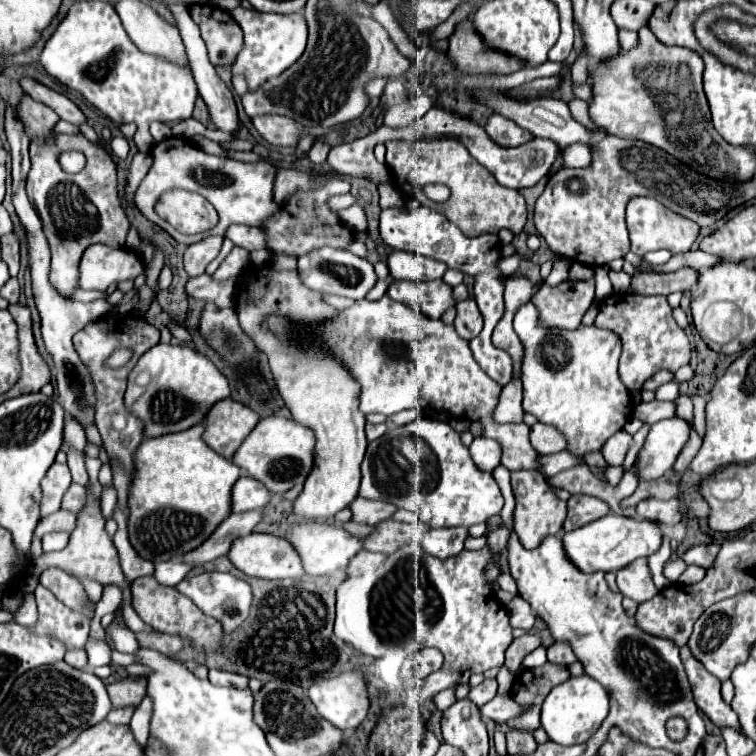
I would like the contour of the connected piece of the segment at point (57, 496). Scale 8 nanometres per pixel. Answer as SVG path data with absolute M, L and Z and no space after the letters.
M53 463L45 475L45 479L41 481L43 487L43 501L41 501L41 517L47 517L55 511L59 511L61 507L61 497L67 491L67 487L71 485L71 473L67 469L67 465L63 463Z

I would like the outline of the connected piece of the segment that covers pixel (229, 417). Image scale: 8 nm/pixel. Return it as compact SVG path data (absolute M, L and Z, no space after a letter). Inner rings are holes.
M233 399L217 401L205 415L203 441L215 453L229 459L243 443L243 439L251 433L251 429L257 425L257 421L259 415L249 407Z

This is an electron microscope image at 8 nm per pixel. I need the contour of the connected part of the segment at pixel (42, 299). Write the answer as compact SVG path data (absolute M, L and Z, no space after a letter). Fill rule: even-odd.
M5 105L5 135L7 135L7 143L9 143L9 153L11 153L11 175L13 175L13 207L15 213L19 217L19 221L23 223L25 231L27 231L27 243L29 243L29 269L31 269L31 285L33 285L33 297L35 297L35 305L39 309L41 315L41 333L43 333L43 341L47 351L51 353L53 361L55 361L55 377L57 377L57 389L59 389L59 399L63 399L63 409L65 413L69 413L71 417L75 417L77 421L81 421L81 425L93 423L93 415L95 415L95 393L93 393L93 385L91 385L91 377L87 373L87 367L79 361L75 349L73 349L73 335L85 327L89 321L93 321L107 314L112 310L105 299L97 299L88 303L79 301L71 301L63 295L59 295L55 291L55 287L49 283L49 243L43 235L41 229L41 219L35 213L33 205L27 199L25 193L25 179L29 173L29 139L25 135L23 123L15 113L13 105Z

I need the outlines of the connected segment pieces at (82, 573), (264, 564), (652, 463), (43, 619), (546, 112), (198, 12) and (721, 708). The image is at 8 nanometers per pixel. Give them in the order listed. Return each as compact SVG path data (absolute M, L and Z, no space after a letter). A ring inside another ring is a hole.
M87 483L87 501L85 501L85 507L77 513L77 525L71 533L69 545L61 551L43 553L41 557L34 558L29 566L29 571L35 577L39 577L40 573L44 571L44 567L59 567L59 569L73 573L73 575L79 575L79 577L97 579L101 585L115 583L115 585L119 585L119 589L129 587L131 583L125 579L119 563L111 561L111 547L115 547L115 545L105 531L105 517L101 515L101 505L99 505L97 497L93 495L91 485Z
M249 533L245 537L239 537L237 541L231 543L231 549L227 553L229 561L243 571L249 577L259 577L259 579L285 579L285 577L301 577L303 567L299 561L299 555L291 547L289 541L277 535L267 535L267 533Z
M679 417L653 423L635 461L639 481L655 481L663 477L673 467L687 439L689 425Z
M38 584L34 591L38 622L31 631L59 637L65 647L83 647L89 635L89 619L63 605L46 587Z
M503 95L497 97L491 105L491 109L495 109L497 113L505 115L507 119L513 119L519 127L529 129L531 133L535 133L535 137L543 137L543 139L551 139L559 145L559 149L567 149L573 143L585 143L589 147L593 147L595 139L593 139L593 131L587 129L585 125L577 123L569 111L569 105L561 99L537 99L537 101L529 101L529 103L519 103L519 101L511 101L505 99Z
M211 3L189 5L189 13L201 27L201 37L207 43L211 63L233 65L243 47L243 31L231 13Z
M687 647L681 649L681 661L685 665L689 683L691 683L691 691L695 697L697 707L719 727L733 727L735 731L741 733L741 725L737 719L737 713L731 709L731 705L727 705L721 697L721 681L717 677L713 677L711 673L707 673L707 669L695 661L689 653Z

